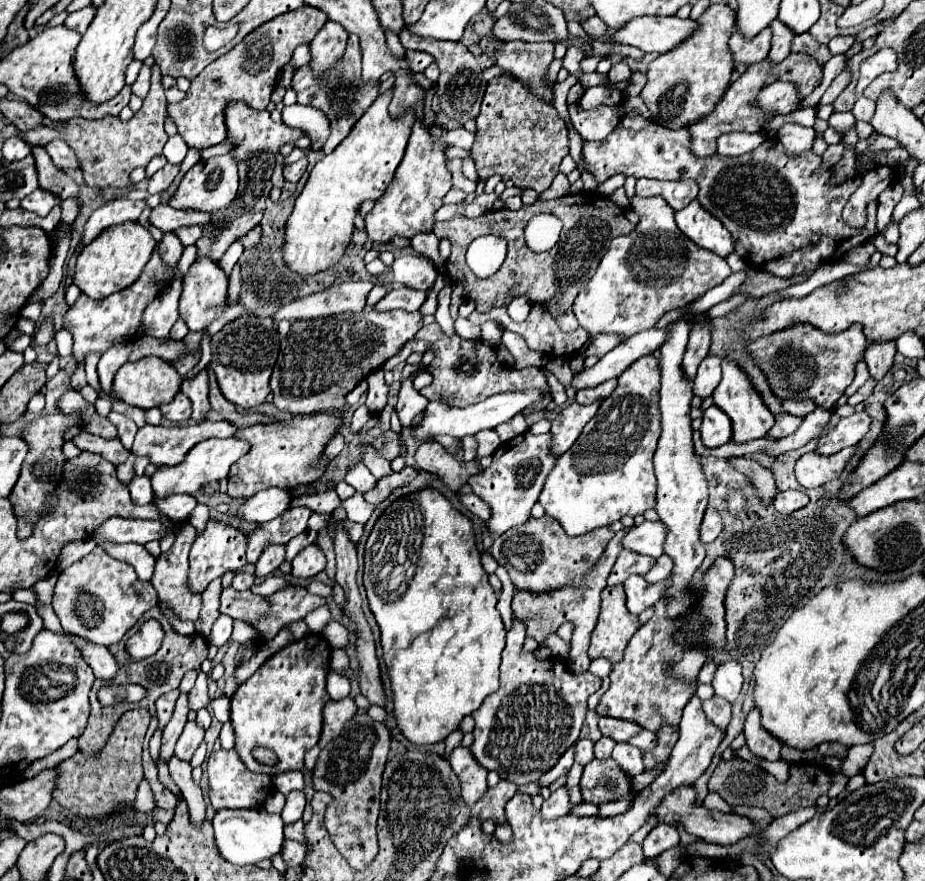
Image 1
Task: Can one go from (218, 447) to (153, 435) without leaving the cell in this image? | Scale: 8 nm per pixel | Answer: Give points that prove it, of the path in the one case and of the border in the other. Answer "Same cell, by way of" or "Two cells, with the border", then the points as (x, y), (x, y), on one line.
Two cells, with the border (159, 469), (163, 466), (171, 467), (180, 464), (186, 458), (187, 452), (200, 441), (212, 437), (234, 437)

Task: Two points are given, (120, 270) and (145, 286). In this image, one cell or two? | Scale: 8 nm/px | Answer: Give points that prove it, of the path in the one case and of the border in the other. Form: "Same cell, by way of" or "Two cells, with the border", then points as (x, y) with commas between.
Two cells, with the border (82, 293), (97, 301), (104, 300), (111, 296), (111, 294), (116, 294), (128, 288), (143, 273), (156, 247)

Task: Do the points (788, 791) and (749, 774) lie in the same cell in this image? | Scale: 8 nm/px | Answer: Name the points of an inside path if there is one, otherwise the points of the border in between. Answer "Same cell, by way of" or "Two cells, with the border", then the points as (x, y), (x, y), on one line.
Same cell, by way of (768, 794)

